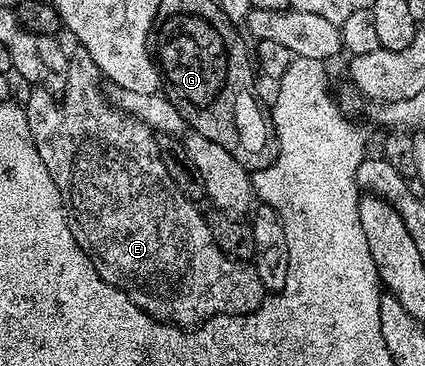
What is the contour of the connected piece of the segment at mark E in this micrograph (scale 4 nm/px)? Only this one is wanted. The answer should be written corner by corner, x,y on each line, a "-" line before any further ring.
76,50
76,53
71,53
68,81
59,99
53,93
43,90
32,90
29,93
28,101
23,101
22,107
26,114
26,122
30,126
30,138
34,138
34,146
38,146
38,158
42,158
46,170
50,170
50,178
54,178
54,186
58,186
58,194
62,194
64,211
68,214
68,225
72,231
72,237
78,242
78,246
82,246
84,253
95,264
96,273
99,274
103,283
122,290
130,298
130,302
134,302
134,306
138,306
147,316
163,320
165,324
174,324
177,328
194,328
212,316
245,316
258,310
258,306
266,299
266,289
258,278
256,269
252,267
251,263
235,260
222,254
222,250
218,250
212,232
208,228
205,213
203,211
200,213
196,209
199,207
193,201
186,199
182,190
178,190
178,186
174,186
174,178
170,178
170,174
166,174
166,166
162,166
160,157
160,146
152,129
138,118
121,112
119,108
112,107
105,89
102,87
102,77
98,66
94,62
94,58
90,58
88,52

